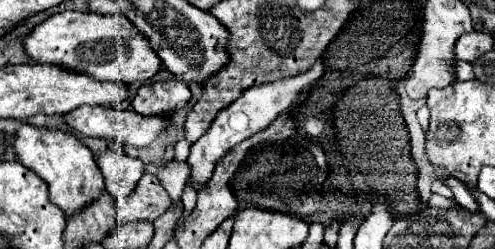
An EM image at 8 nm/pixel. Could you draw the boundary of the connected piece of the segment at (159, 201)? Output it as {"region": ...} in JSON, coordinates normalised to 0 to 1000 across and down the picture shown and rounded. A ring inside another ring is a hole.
{"region":[[[289,699],[273,771],[257,787],[253,819],[236,835],[236,900],[269,892],[269,884],[313,884],[345,827],[345,795],[337,763],[321,739],[321,715],[309,699]]]}

